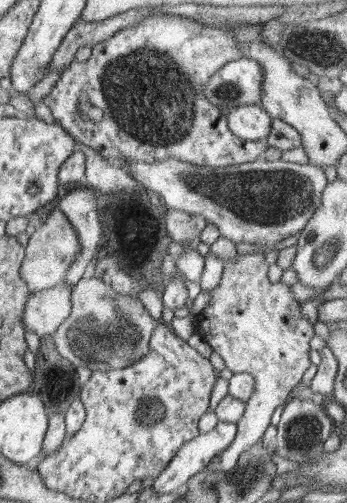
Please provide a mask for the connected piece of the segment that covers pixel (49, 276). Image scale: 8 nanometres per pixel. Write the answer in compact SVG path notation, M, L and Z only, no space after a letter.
M54 209L42 226L35 229L25 247L25 256L19 272L22 279L28 284L31 293L50 289L59 282L64 282L67 271L81 252L79 237L73 225L62 210Z

